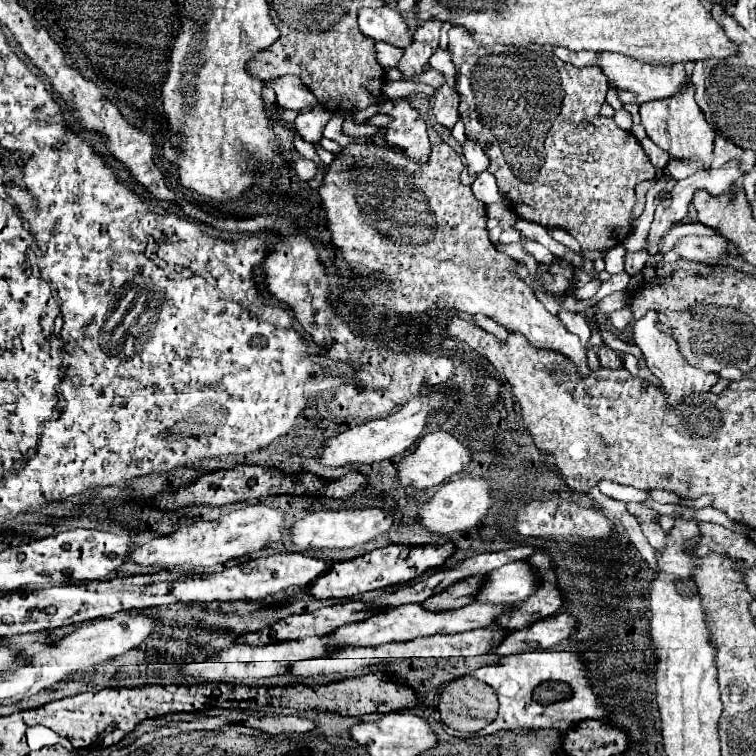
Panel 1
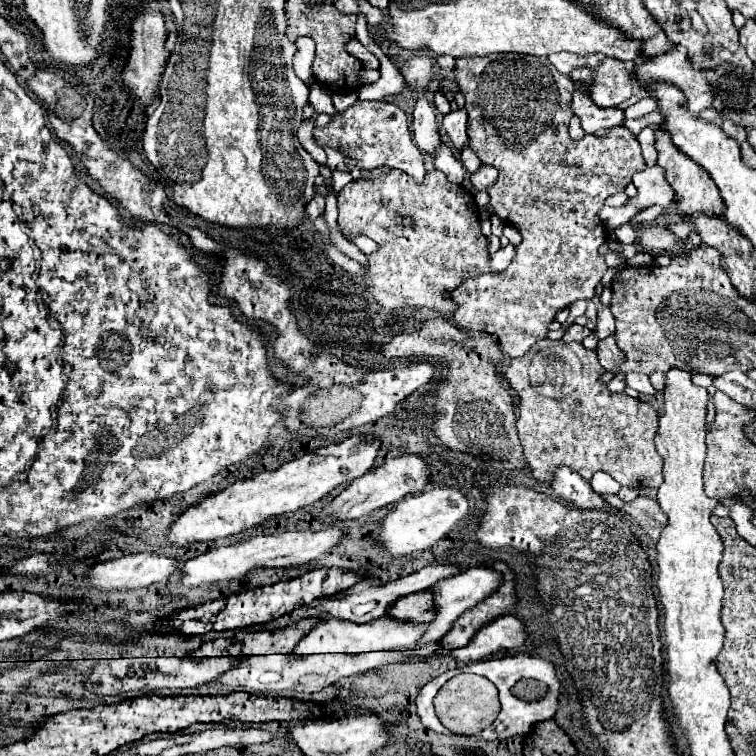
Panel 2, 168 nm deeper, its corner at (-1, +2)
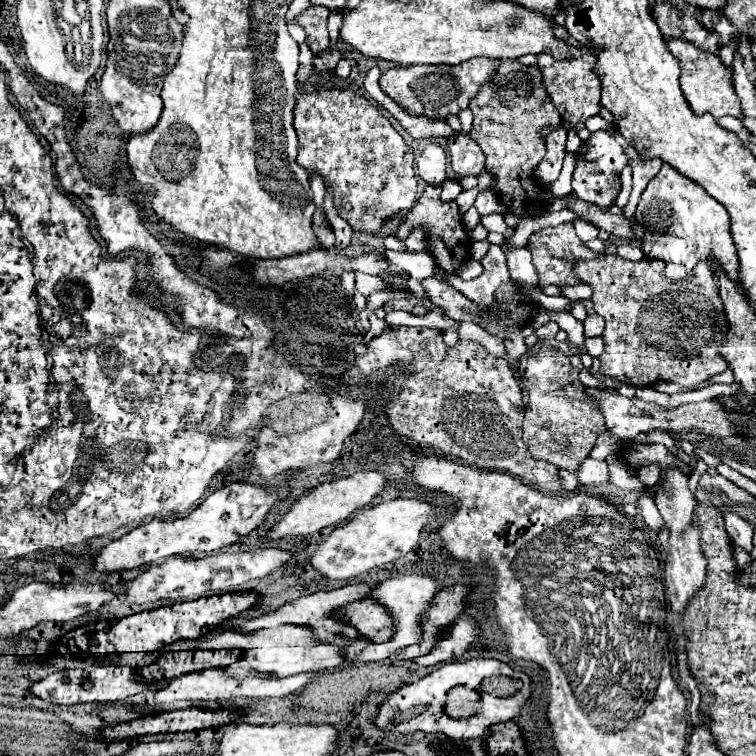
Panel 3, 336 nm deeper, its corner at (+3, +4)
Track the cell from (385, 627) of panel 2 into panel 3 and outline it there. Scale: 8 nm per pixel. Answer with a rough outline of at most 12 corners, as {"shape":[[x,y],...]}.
{"shape":[[308,625],[210,633],[200,649],[240,649],[234,677],[338,669],[372,641]]}

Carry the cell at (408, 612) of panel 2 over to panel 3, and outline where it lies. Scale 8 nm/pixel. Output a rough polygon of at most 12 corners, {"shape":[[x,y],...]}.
{"shape":[[362,599],[338,609],[374,643],[388,641],[394,617],[374,599]]}

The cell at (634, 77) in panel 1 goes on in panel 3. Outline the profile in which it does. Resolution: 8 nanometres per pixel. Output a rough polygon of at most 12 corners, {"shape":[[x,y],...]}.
{"shape":[[669,39],[696,115],[742,117],[730,69],[686,39]]}

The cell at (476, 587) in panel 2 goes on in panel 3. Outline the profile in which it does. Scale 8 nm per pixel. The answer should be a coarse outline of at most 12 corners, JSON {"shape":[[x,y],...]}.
{"shape":[[430,575],[378,583],[394,615],[394,637],[356,661],[386,661],[422,641],[422,617],[440,593]]}

